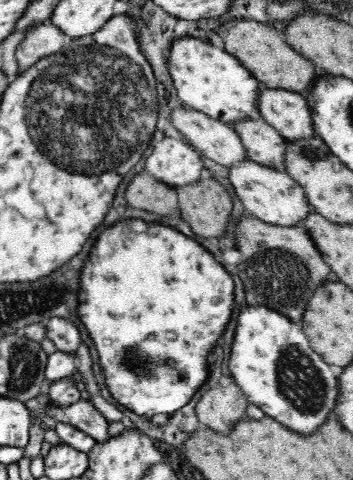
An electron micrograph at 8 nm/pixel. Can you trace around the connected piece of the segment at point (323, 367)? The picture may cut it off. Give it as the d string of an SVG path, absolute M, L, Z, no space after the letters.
M244 305L237 318L236 333L232 343L227 346L227 373L240 386L248 401L262 407L268 415L284 421L284 425L292 425L292 429L312 429L312 425L320 425L324 413L332 411L336 403L336 375L330 364L312 349L310 341L301 327L292 318L271 309L266 305Z

